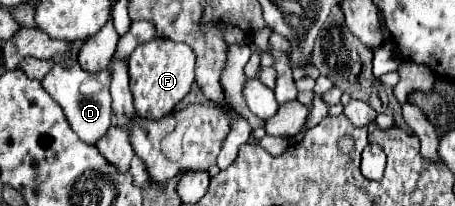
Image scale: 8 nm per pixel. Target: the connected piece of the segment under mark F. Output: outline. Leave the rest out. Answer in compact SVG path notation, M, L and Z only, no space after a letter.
M157 37L149 43L139 45L129 55L129 79L135 101L135 113L145 119L163 119L165 115L169 115L177 107L177 103L191 91L195 79L193 65L195 55L185 43L175 43Z

